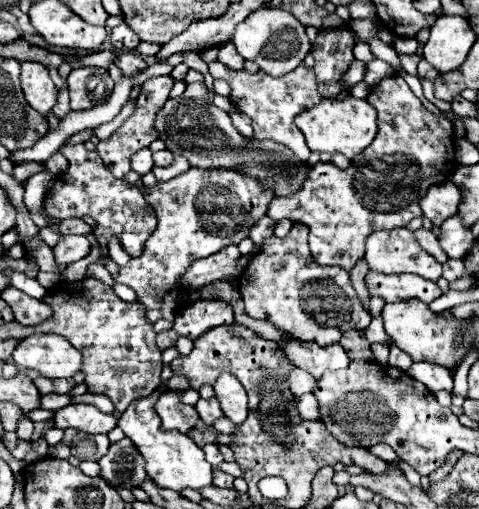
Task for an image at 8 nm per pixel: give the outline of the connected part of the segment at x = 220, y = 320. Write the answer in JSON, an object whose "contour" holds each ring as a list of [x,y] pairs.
{"contour":[[[197,300],[183,308],[173,324],[173,330],[179,336],[185,336],[189,340],[197,340],[203,332],[215,328],[233,324],[233,310],[223,300]]]}

